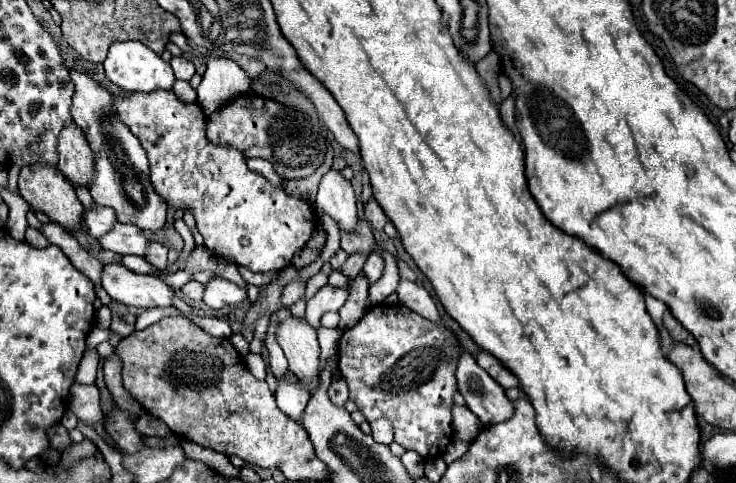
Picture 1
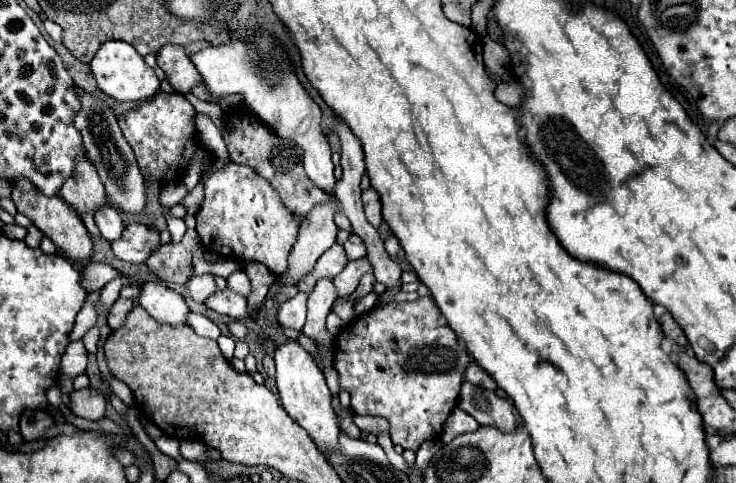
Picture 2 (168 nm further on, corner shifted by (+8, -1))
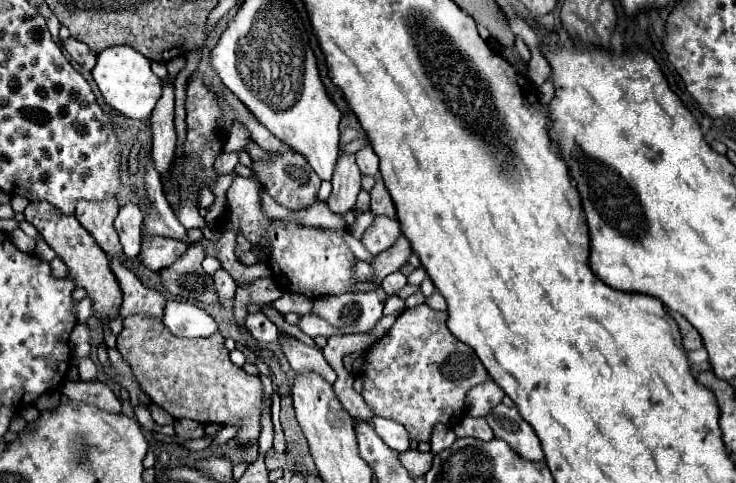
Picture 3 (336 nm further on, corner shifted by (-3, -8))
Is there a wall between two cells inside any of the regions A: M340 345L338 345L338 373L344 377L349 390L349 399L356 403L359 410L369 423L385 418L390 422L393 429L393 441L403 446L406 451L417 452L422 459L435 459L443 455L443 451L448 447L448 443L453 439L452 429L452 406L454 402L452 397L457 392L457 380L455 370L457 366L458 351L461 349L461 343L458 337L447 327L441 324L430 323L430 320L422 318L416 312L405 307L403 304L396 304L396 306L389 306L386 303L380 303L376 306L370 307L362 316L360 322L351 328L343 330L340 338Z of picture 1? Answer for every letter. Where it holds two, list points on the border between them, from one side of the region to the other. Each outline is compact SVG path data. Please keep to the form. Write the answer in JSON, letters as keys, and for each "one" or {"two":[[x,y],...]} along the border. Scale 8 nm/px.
{"A":"one"}

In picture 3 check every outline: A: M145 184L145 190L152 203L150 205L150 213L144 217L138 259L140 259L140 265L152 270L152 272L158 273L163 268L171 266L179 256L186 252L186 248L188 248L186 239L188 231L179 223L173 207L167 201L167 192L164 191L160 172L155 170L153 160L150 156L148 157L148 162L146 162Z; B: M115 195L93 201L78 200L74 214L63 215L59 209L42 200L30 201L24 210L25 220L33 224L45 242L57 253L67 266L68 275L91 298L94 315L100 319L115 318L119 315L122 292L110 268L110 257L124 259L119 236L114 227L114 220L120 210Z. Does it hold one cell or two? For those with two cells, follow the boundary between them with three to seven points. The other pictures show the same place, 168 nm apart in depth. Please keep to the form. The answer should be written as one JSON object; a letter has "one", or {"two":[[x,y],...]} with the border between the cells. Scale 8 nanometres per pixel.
{"A":{"two":[[142,237],[155,234],[174,237],[186,242]]},"B":{"two":[[74,214],[80,224],[109,257]]}}

